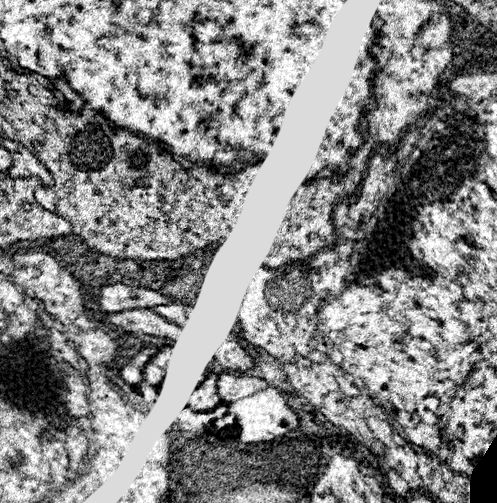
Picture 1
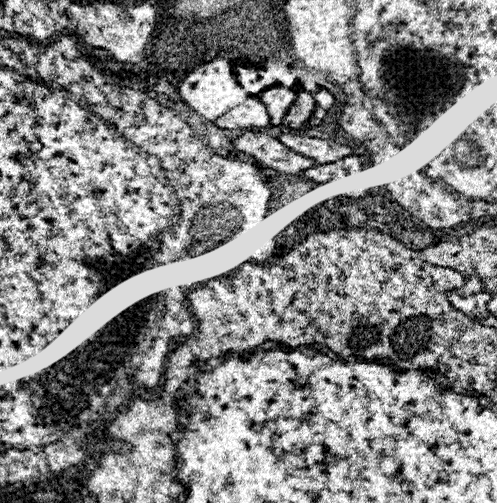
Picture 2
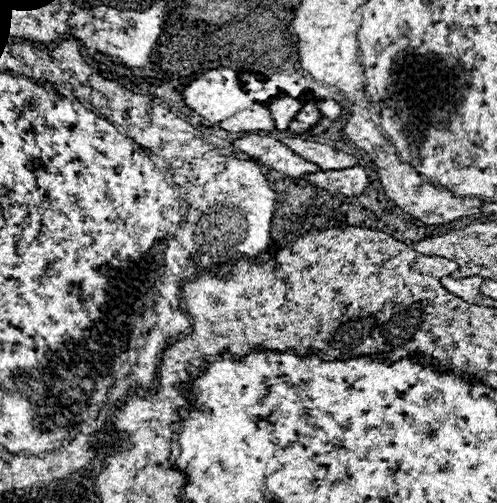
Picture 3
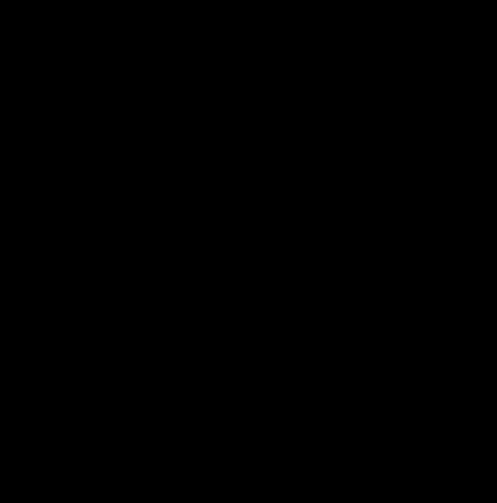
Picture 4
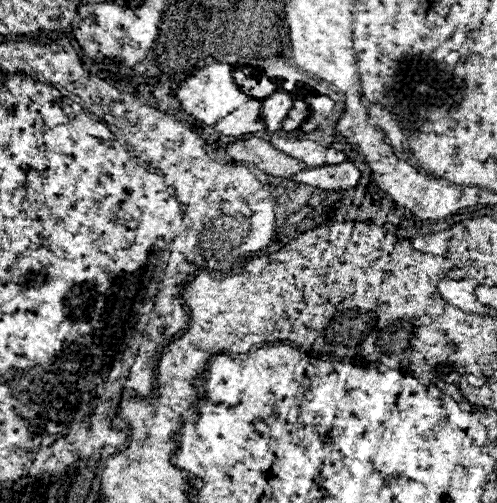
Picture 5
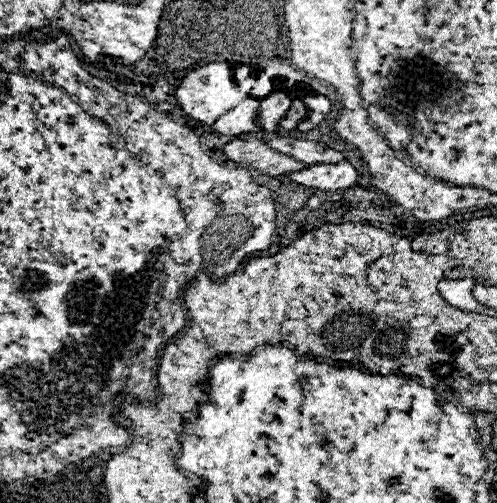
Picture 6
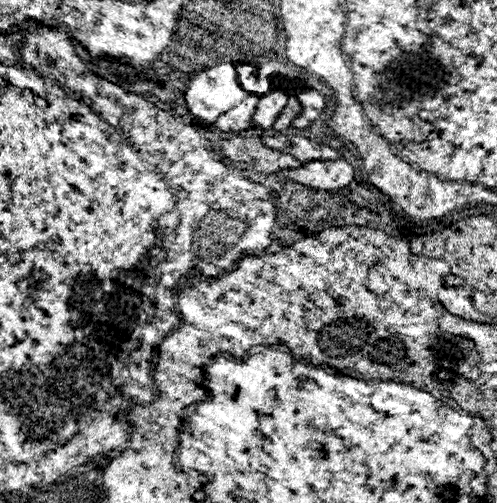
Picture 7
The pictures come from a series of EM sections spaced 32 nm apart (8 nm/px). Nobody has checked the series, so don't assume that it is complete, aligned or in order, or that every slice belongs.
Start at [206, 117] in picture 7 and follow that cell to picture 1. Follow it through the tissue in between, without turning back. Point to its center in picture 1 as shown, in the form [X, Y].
[264, 416]

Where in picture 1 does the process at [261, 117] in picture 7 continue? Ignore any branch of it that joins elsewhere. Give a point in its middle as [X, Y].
[203, 397]

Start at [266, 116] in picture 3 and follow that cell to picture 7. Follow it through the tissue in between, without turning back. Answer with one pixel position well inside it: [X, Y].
[238, 118]

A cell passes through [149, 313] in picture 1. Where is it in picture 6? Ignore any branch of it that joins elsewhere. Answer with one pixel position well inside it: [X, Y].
[308, 151]

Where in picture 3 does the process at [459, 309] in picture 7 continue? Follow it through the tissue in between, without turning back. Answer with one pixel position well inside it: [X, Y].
[468, 288]

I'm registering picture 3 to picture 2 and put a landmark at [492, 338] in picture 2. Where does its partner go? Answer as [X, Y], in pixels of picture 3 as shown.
[488, 316]

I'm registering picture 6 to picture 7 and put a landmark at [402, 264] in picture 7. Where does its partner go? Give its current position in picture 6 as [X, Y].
[403, 260]

